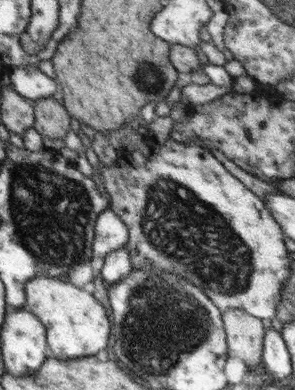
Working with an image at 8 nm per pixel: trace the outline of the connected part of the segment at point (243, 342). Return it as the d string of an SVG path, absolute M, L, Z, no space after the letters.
M226 309L223 312L224 335L227 355L243 361L247 367L259 363L263 325L261 321L242 309Z

